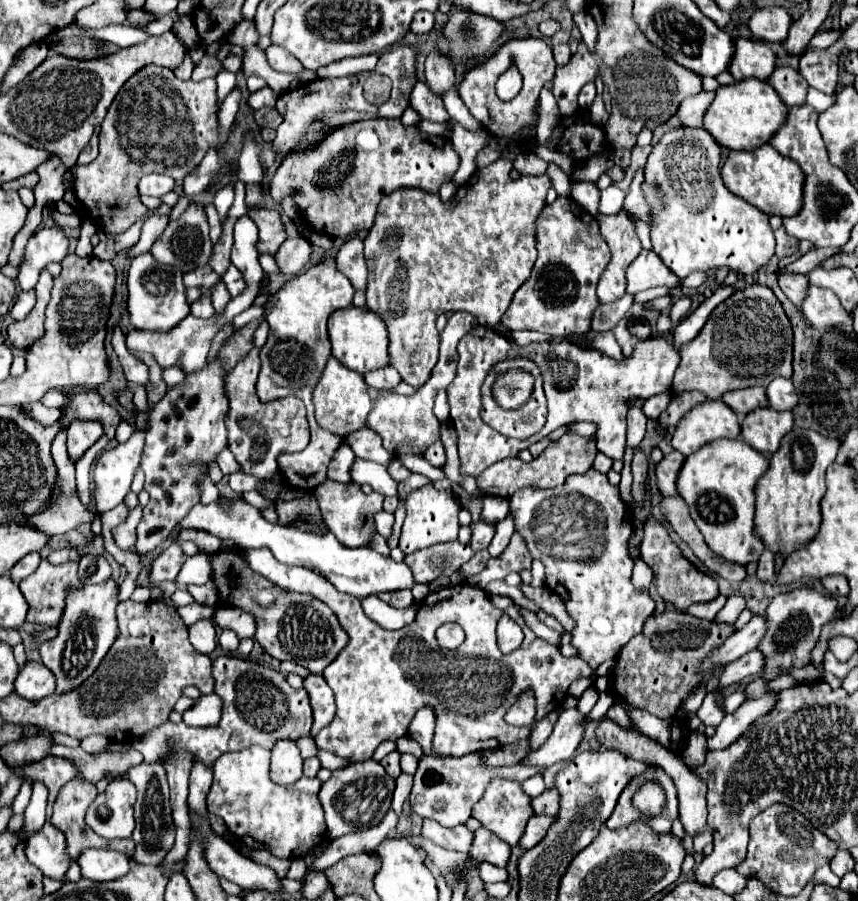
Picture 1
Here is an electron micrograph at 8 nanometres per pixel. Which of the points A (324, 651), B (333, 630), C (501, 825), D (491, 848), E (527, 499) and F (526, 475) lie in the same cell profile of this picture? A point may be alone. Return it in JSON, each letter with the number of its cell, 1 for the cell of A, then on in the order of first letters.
{"A":1,"B":1,"C":2,"D":3,"E":4,"F":5}

